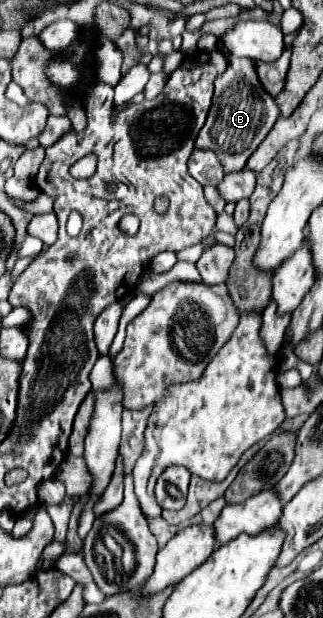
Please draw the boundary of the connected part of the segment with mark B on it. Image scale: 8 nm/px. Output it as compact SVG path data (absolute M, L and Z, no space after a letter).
M232 59L228 69L214 83L214 99L204 127L200 129L194 145L212 149L226 173L238 171L246 165L246 159L256 151L268 131L274 127L280 109L274 103L274 97L264 91L256 75L254 63L250 59Z

